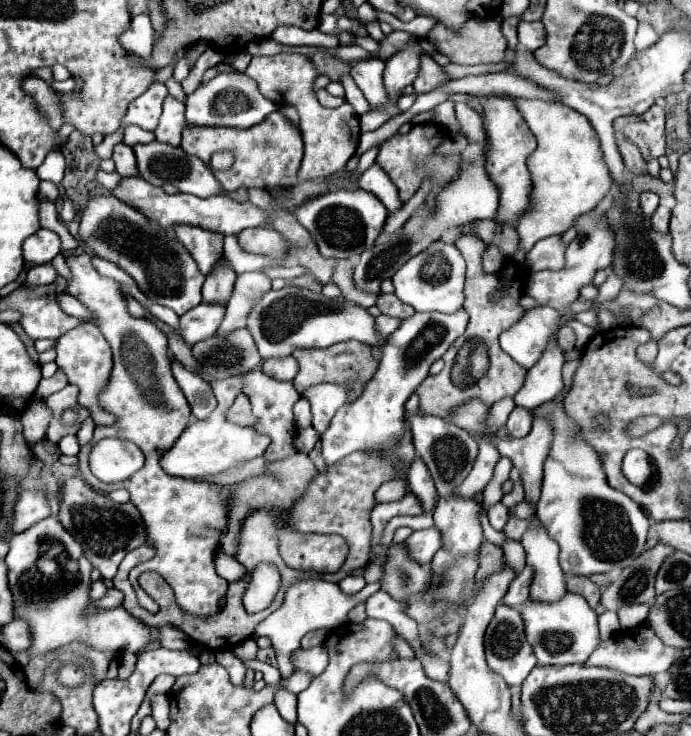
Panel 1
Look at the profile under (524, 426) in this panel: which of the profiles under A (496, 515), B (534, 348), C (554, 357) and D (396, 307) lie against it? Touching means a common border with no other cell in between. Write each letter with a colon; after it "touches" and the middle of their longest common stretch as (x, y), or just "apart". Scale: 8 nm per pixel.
A: apart
B: apart
C: touches (524, 407)
D: apart

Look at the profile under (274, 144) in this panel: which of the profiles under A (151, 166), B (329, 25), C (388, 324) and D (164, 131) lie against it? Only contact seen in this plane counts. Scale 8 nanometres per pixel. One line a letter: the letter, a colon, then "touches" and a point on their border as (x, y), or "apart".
A: touches (194, 156)
B: apart
C: apart
D: touches (181, 133)

